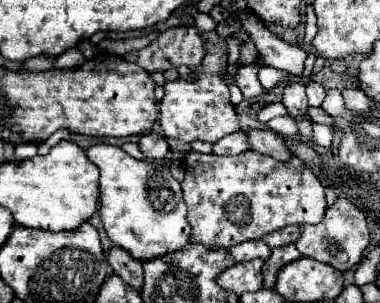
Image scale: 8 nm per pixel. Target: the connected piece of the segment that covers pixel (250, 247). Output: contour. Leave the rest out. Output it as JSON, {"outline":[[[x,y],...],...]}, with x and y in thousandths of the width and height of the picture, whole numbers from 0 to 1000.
{"outline":[[[637,795],[637,802],[621,802],[600,822],[600,835],[611,842],[616,861],[663,861],[674,848],[684,855],[705,855],[711,848],[711,815],[695,809],[689,795]]]}

